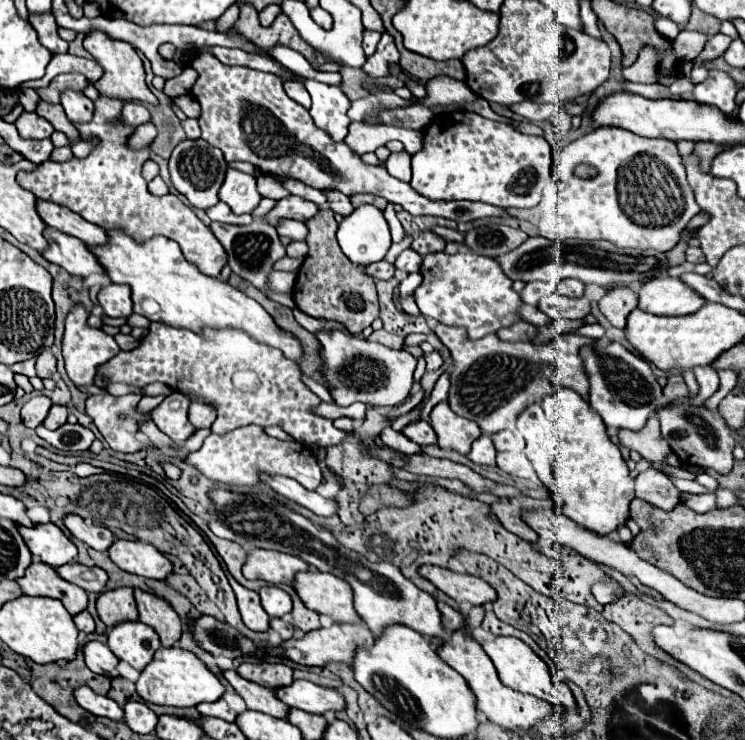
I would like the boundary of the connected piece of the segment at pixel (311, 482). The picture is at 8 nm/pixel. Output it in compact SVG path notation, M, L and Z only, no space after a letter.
M258 425L238 427L224 435L210 433L204 439L202 447L186 457L186 463L192 463L208 479L216 483L224 483L224 485L262 485L258 479L258 471L264 471L268 475L290 477L306 489L314 489L322 483L320 465L314 461L308 447L296 441L280 441L280 439L268 437Z

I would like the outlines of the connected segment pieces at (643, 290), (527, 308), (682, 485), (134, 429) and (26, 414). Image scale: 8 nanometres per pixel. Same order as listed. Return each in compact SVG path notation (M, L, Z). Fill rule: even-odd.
M656 277L640 287L640 309L654 315L680 317L696 313L706 301L682 279Z
M523 304L521 306L519 315L522 320L538 327L548 325L551 322L551 320L544 313L528 304Z
M669 475L668 477L671 479L676 488L680 491L680 493L688 493L688 494L709 493L709 491L705 487L703 487L694 480L680 479Z
M131 393L119 397L90 395L86 401L86 413L100 429L110 449L120 453L136 453L148 445L134 435L140 431L140 423L150 419L150 413L138 411L138 397Z
M44 395L32 397L30 401L26 401L22 405L22 423L26 427L30 427L30 429L36 429L46 419L50 405L52 405L52 401L48 397L44 397Z

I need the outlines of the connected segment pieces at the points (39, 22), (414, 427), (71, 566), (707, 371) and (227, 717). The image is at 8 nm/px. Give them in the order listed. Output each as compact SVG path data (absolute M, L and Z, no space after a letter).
M30 13L28 21L36 29L40 43L48 51L52 51L52 53L66 53L68 51L68 43L58 35L58 25L56 25L56 21L52 21L52 13L42 13L42 15Z
M426 421L410 423L410 425L406 425L406 427L402 429L402 433L404 433L410 441L418 443L420 447L436 445L436 433L434 433L434 429L430 427L430 423L426 423Z
M74 561L68 563L68 565L60 565L56 569L56 573L64 581L82 587L86 593L102 593L104 585L108 581L106 571L102 571L100 567L86 567L86 565L74 563Z
M710 365L708 367L696 367L694 375L696 375L696 381L700 385L700 393L696 395L698 401L706 401L708 397L712 397L718 391L720 379L718 379L718 373Z
M224 699L220 701L214 701L214 703L204 703L204 705L196 705L196 709L200 711L200 715L206 715L206 717L218 717L218 719L224 719L224 721L236 721L238 713L234 709L230 709L226 705Z

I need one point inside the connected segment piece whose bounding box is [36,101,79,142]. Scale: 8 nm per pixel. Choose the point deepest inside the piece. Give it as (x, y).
(55, 114)

